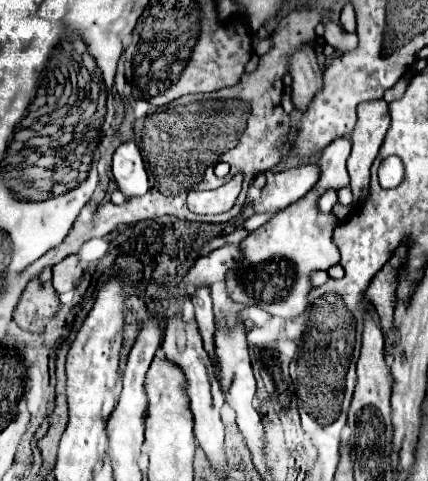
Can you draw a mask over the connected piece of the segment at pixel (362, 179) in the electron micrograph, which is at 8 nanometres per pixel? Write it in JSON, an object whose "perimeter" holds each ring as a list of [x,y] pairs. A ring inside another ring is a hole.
{"perimeter":[[[385,100],[361,102],[357,106],[357,124],[351,132],[353,150],[347,160],[347,170],[351,176],[351,190],[355,204],[367,198],[369,186],[369,168],[379,154],[379,146],[389,130],[391,116],[389,104]]]}

